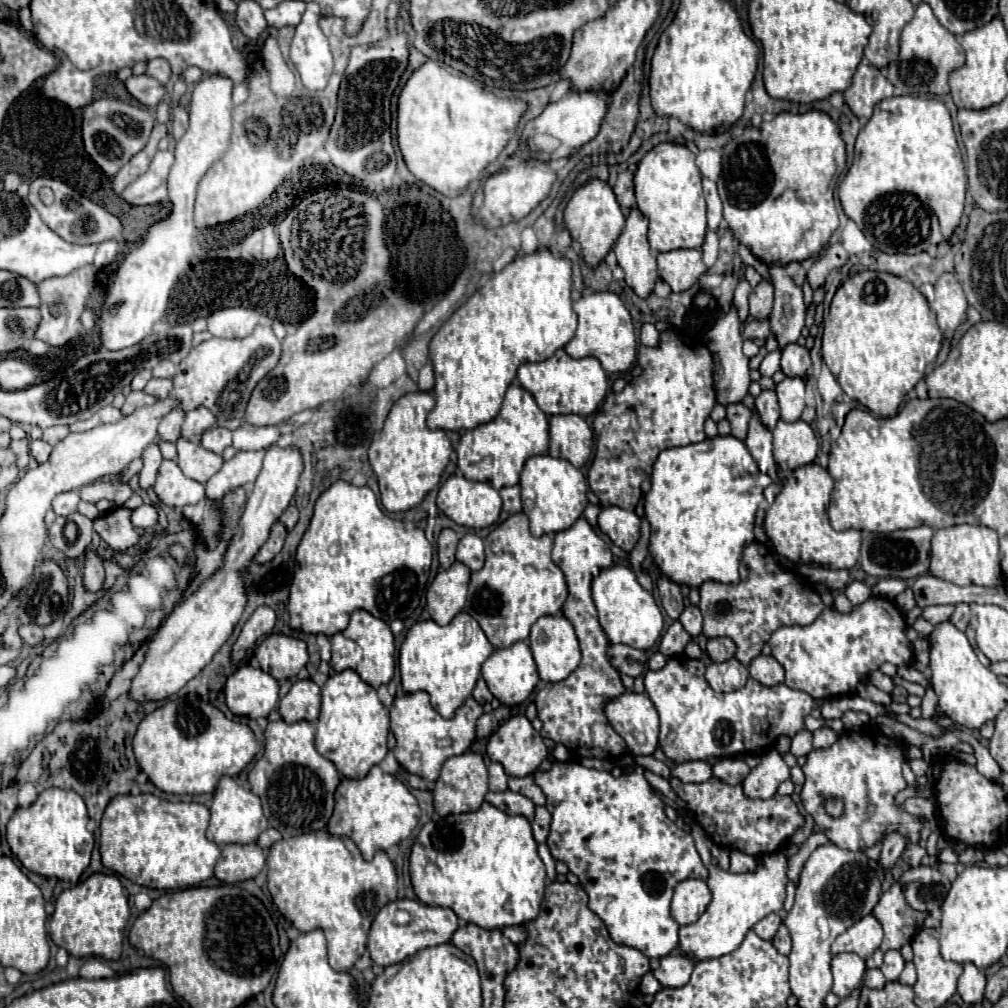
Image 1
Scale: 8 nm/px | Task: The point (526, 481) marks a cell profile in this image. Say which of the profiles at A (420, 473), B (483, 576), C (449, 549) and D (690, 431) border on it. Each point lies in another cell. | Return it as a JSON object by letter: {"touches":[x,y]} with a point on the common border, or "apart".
{"A":"apart","B":{"touches":[529,529]},"C":"apart","D":{"touches":[587,481]}}

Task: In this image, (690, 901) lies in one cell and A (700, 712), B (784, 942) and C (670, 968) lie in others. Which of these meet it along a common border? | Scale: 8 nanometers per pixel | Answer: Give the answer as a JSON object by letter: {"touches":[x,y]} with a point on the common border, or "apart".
{"A":"apart","B":"apart","C":"apart"}

